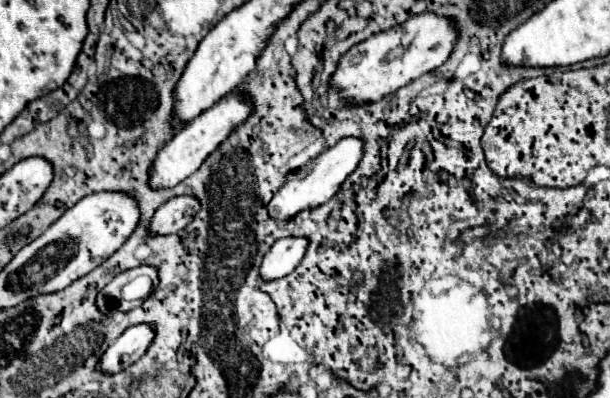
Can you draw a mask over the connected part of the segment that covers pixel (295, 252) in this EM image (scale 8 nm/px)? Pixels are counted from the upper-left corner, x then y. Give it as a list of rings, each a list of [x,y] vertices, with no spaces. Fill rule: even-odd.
[[[305,236],[279,238],[263,258],[261,278],[269,282],[269,280],[277,280],[291,274],[297,268],[297,264],[303,260],[305,252],[307,252]]]

